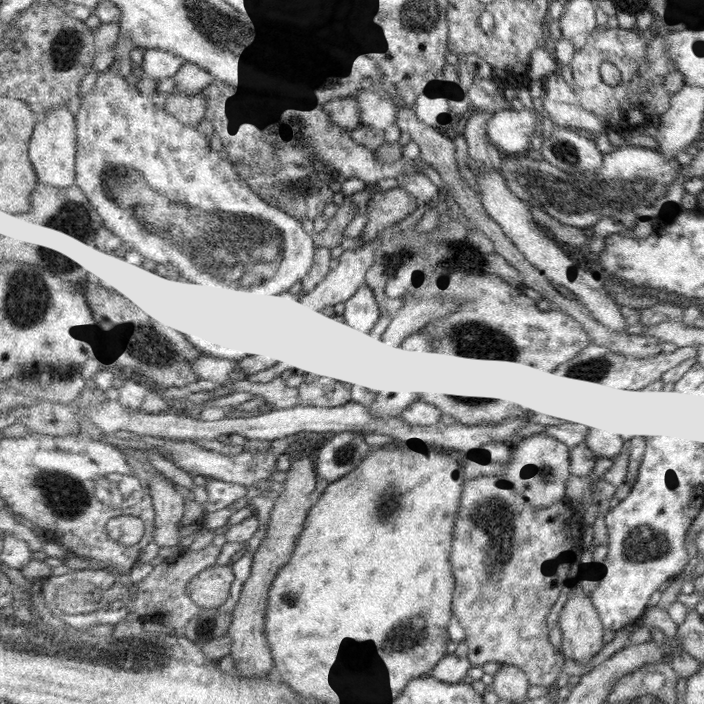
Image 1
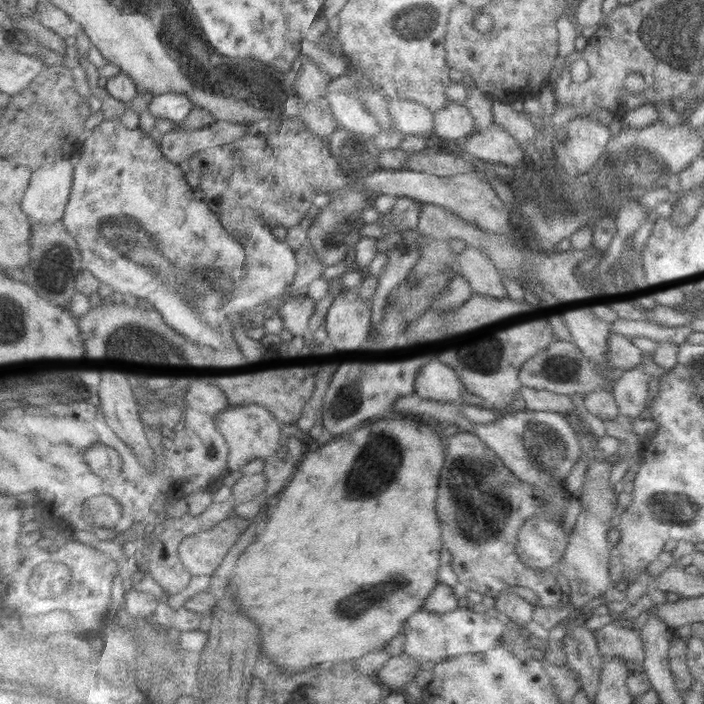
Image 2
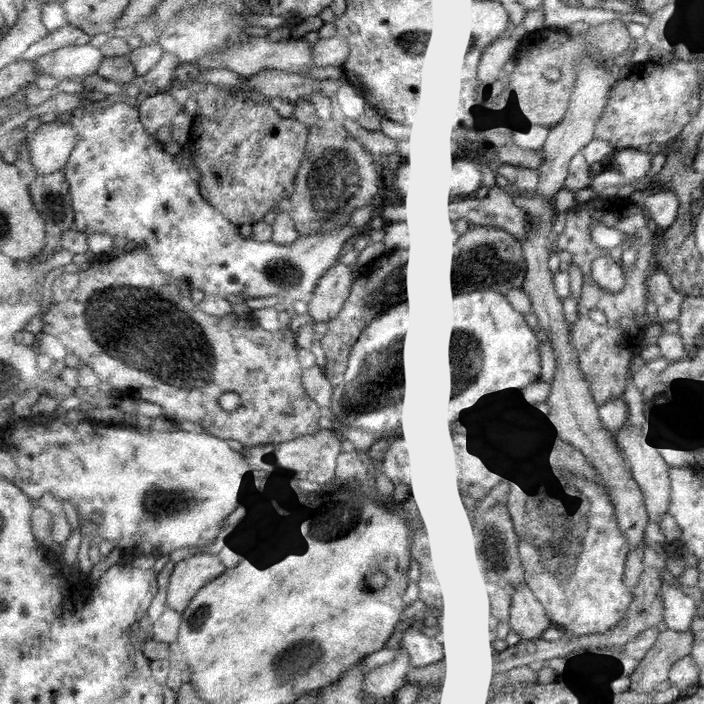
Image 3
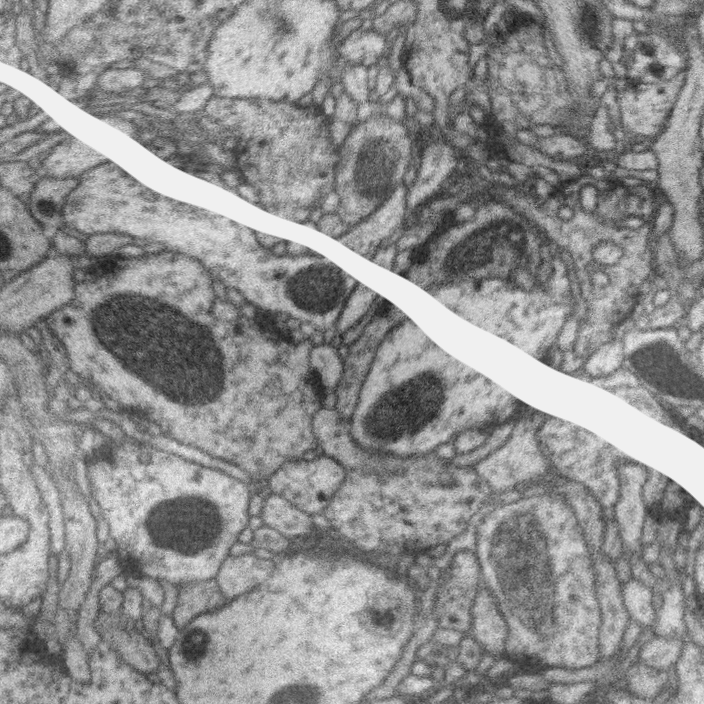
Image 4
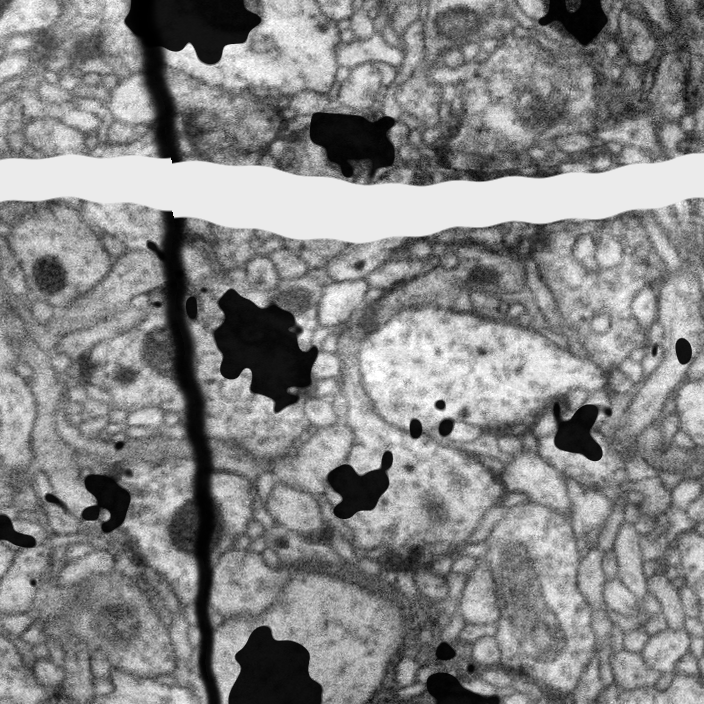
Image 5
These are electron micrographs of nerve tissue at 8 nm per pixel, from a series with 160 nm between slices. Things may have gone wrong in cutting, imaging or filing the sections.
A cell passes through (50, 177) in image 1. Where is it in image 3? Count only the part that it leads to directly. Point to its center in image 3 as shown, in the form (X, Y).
(51, 145)

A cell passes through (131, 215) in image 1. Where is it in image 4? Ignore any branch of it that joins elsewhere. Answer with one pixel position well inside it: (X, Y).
(112, 203)

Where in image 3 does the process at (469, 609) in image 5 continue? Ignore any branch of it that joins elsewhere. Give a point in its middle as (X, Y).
(530, 619)

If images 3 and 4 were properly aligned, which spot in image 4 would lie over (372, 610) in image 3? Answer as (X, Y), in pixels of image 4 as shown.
(383, 642)

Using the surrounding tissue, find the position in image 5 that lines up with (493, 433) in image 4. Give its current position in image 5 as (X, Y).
(499, 434)

